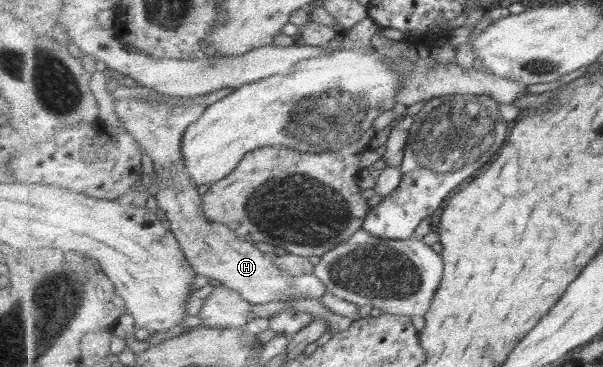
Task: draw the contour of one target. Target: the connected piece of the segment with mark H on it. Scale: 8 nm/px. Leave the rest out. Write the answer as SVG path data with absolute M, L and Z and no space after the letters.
M115 98L115 113L123 124L128 133L131 133L135 140L139 142L140 148L150 157L155 168L155 173L160 178L159 191L155 200L159 208L164 210L165 216L170 223L170 227L174 232L174 236L181 242L182 250L185 252L186 258L190 264L196 269L198 275L207 276L218 280L222 285L226 285L232 290L237 290L248 302L253 304L264 304L267 302L281 300L282 296L290 296L294 294L297 299L298 295L302 295L303 299L320 299L327 291L327 286L315 274L301 274L300 276L292 276L288 272L284 272L272 257L264 254L253 242L240 239L234 232L224 226L211 221L205 214L203 209L203 195L198 192L198 184L193 182L188 171L186 171L186 163L184 163L184 155L182 155L182 143L184 136L187 136L187 130L190 124L193 124L208 110L204 105L176 105L172 103L160 103L138 98Z

